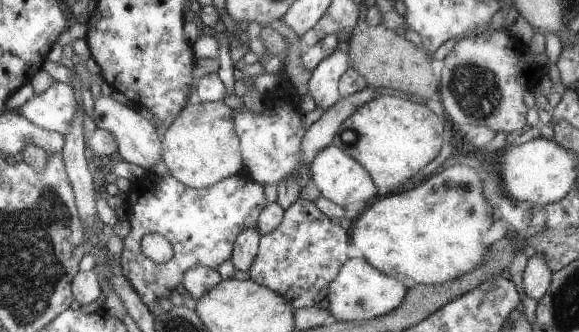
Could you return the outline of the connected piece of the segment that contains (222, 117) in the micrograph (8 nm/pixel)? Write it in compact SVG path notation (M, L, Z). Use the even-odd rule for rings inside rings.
M223 100L182 107L163 134L161 169L186 186L197 189L212 186L238 174L242 168L241 144L238 144L237 132L234 132L235 118L228 118L234 113Z

